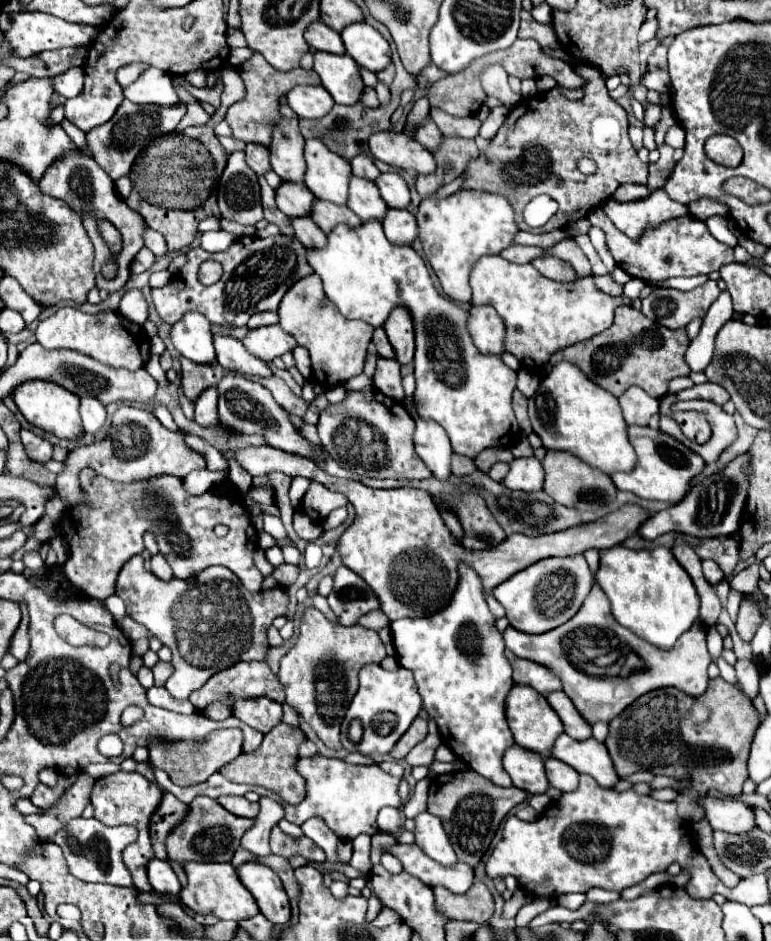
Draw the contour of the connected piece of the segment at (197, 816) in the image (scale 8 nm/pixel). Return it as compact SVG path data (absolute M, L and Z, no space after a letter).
M197 797L189 805L189 813L185 815L185 821L181 821L181 825L177 825L177 829L173 829L173 833L169 833L169 837L165 841L169 859L173 859L177 863L185 863L185 861L227 863L227 861L231 861L233 853L237 851L243 833L251 825L253 825L253 819L243 819L243 817L229 813L215 799Z

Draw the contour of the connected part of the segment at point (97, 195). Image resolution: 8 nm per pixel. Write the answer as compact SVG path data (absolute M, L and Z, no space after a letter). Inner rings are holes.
M73 151L73 153L67 153L63 157L59 157L57 161L53 161L53 165L49 165L49 169L45 171L43 179L41 179L41 189L45 195L51 195L55 199L61 199L65 201L71 209L75 209L75 213L81 215L83 219L83 227L87 229L87 235L95 247L95 261L93 261L93 269L95 269L95 277L97 277L97 289L105 289L107 293L113 293L113 291L119 291L127 281L129 281L129 275L131 275L131 261L133 257L139 253L139 249L143 247L143 223L145 219L139 217L139 213L131 211L127 207L127 203L123 199L119 199L115 187L113 187L113 181L109 179L109 175L93 161L93 157L85 155L85 153L79 153L79 151ZM97 219L107 219L111 221L121 237L123 237L123 251L121 255L117 257L117 263L119 263L119 271L117 271L117 277L107 281L103 279L101 275L101 265L107 261L109 257L109 247L105 245L103 237L99 235L97 231L97 225L95 221Z

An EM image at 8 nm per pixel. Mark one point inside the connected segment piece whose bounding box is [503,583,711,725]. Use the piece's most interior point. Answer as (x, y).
(582, 652)

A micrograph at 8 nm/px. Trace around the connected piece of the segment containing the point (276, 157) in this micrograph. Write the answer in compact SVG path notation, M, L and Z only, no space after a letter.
M281 117L273 125L273 139L269 145L271 169L291 183L301 183L305 175L305 157L303 157L305 139L299 133L297 119Z

